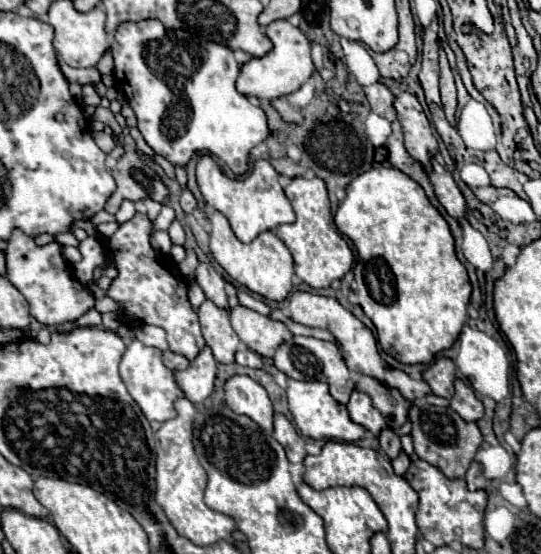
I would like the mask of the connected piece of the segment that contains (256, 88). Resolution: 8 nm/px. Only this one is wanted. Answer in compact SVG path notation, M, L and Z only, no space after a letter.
M280 19L280 21L270 23L266 27L266 35L272 41L274 49L266 53L262 59L250 59L248 63L242 65L238 81L236 81L236 89L238 93L246 97L272 101L276 97L294 93L302 83L306 83L310 75L314 73L314 63L310 57L310 41L304 37L304 33L298 27L290 25L288 21Z

